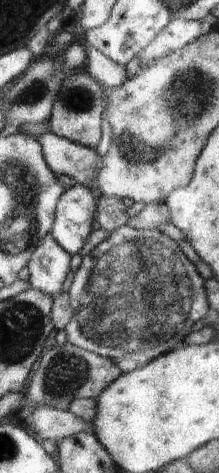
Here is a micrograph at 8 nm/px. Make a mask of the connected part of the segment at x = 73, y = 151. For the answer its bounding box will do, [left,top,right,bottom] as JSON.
[36,133,102,187]

